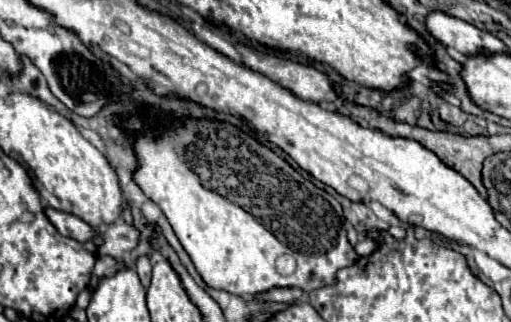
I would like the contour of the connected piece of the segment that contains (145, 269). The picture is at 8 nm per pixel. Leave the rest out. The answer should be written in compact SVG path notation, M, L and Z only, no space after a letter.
M139 257L135 263L135 269L137 269L137 275L141 279L141 285L147 289L151 283L151 261L147 257Z

